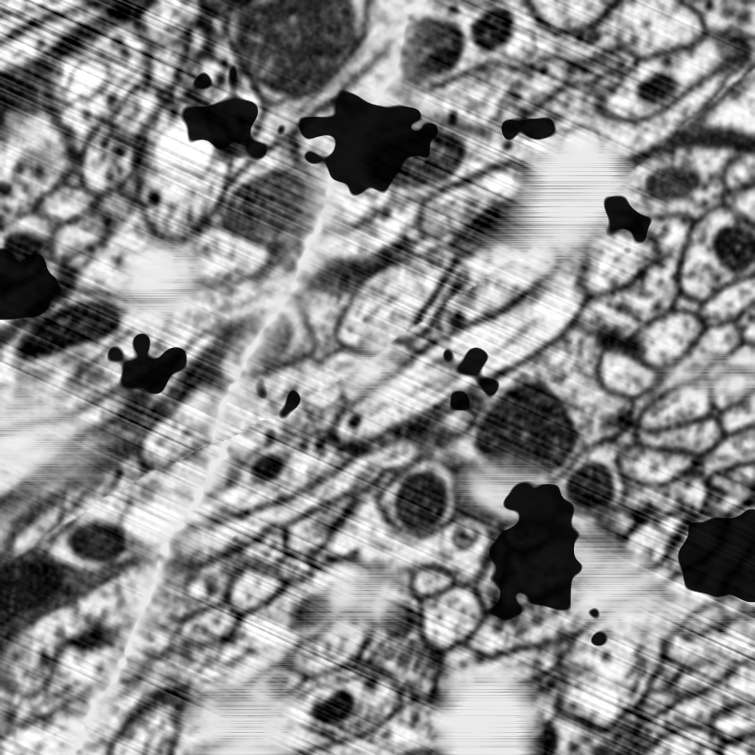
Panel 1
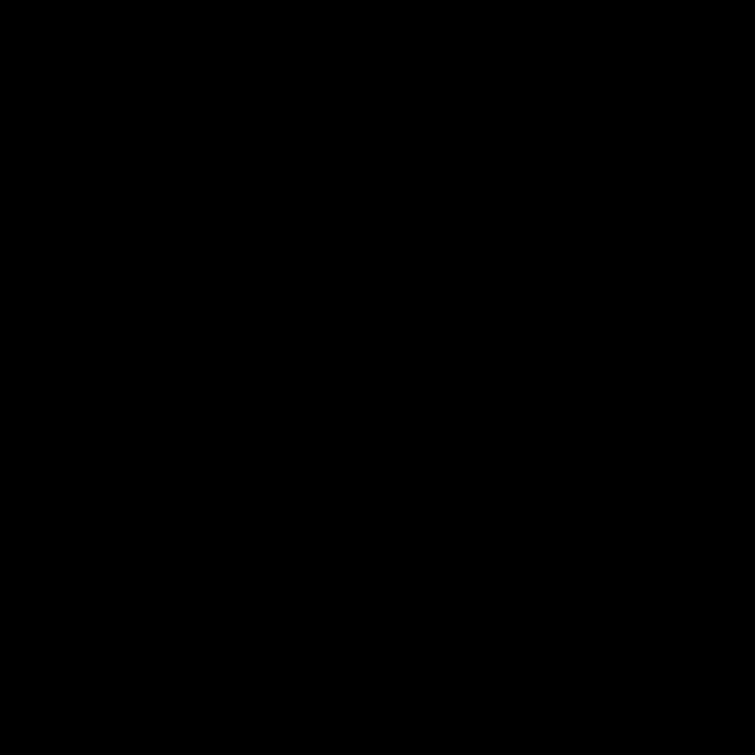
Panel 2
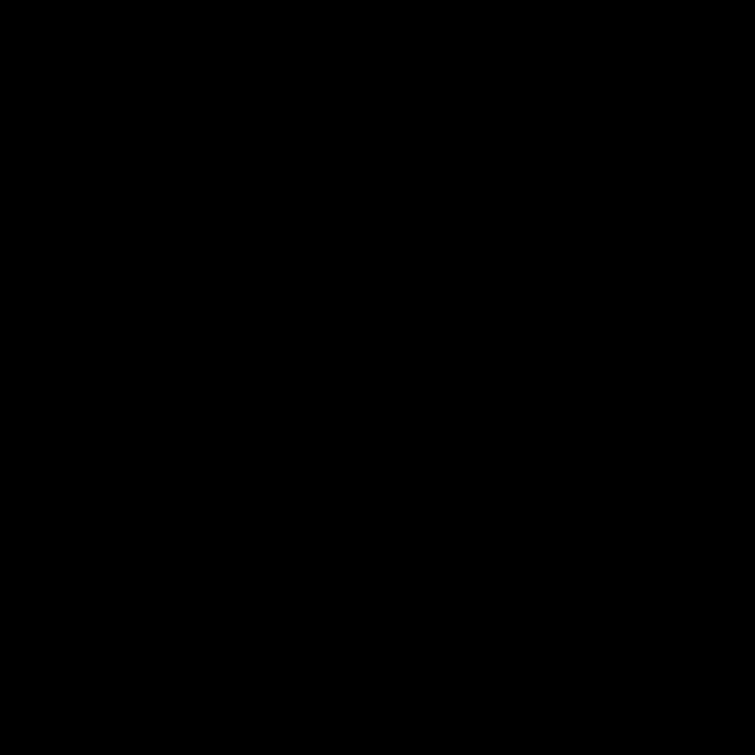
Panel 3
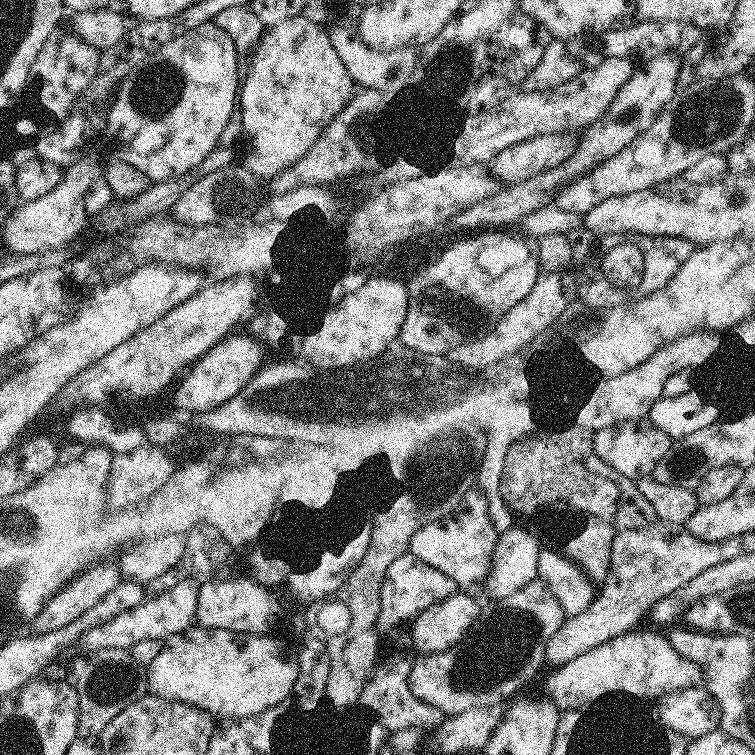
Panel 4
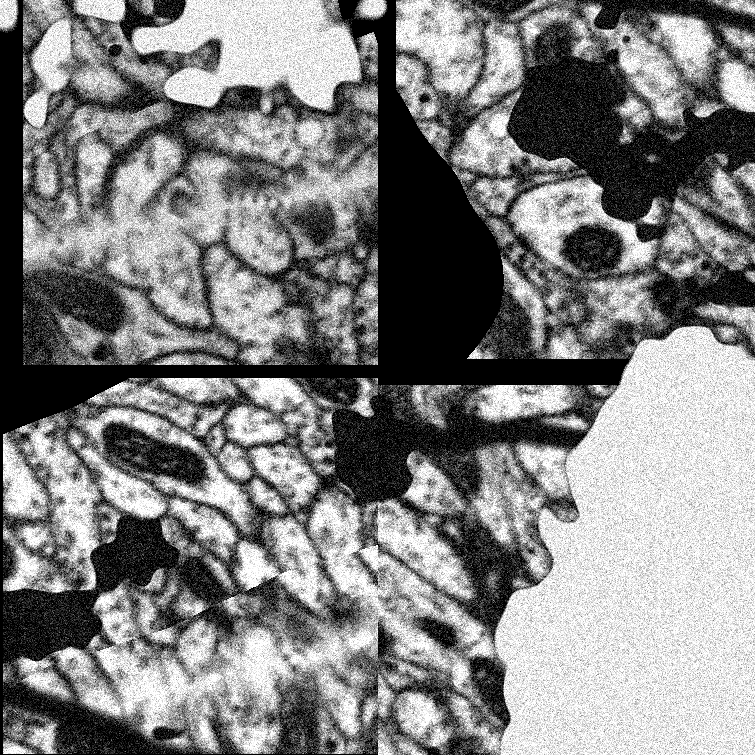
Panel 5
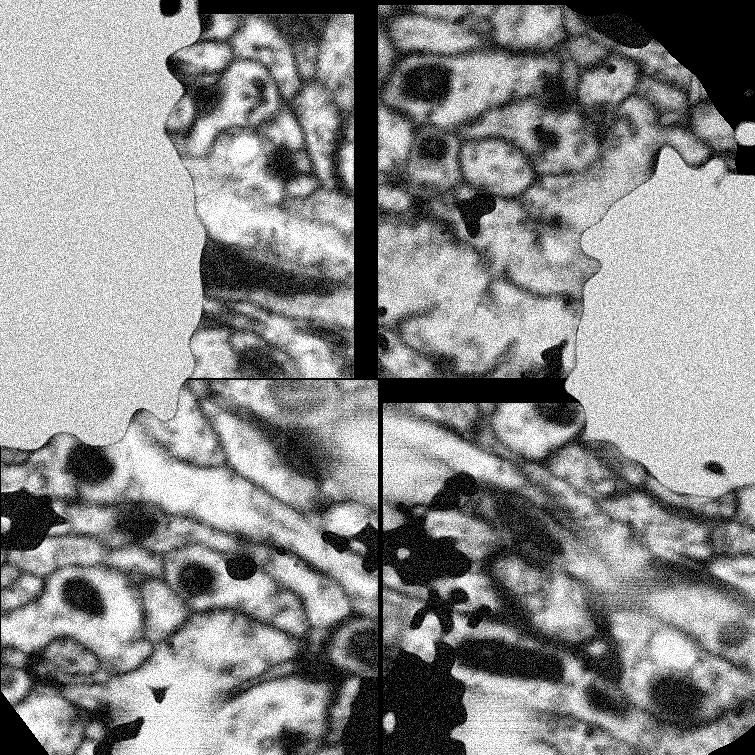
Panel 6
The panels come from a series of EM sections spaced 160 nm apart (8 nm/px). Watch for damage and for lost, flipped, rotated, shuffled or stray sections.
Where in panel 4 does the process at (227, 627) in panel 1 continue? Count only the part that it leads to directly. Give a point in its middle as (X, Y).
(162, 617)

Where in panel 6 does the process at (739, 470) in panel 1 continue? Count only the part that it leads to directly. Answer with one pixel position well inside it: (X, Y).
(193, 58)

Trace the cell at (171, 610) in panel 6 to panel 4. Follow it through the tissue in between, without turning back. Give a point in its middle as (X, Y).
(371, 69)

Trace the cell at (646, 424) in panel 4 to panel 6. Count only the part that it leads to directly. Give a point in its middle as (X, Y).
(249, 161)

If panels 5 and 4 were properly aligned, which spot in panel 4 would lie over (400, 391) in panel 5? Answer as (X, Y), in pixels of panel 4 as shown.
(376, 401)

